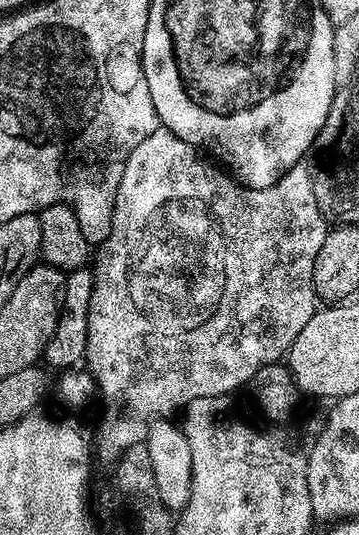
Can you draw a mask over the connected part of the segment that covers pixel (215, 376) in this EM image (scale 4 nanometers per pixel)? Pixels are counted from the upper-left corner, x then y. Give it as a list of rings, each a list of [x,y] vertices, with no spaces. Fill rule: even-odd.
[[[159,128],[156,132],[152,132],[152,136],[148,136],[148,140],[136,144],[136,148],[132,151],[132,156],[128,156],[128,164],[124,164],[124,176],[120,176],[120,188],[116,192],[116,204],[112,212],[112,232],[108,232],[108,240],[104,240],[96,250],[96,257],[92,262],[94,274],[94,291],[91,294],[91,303],[88,304],[88,332],[87,332],[87,350],[85,355],[85,365],[88,367],[90,375],[94,378],[94,383],[98,385],[98,394],[100,402],[102,398],[102,423],[98,426],[98,450],[96,446],[96,454],[102,458],[110,458],[116,460],[128,448],[143,445],[150,437],[150,428],[159,420],[169,419],[174,413],[185,411],[188,404],[192,404],[192,400],[200,400],[201,398],[211,398],[212,396],[224,396],[225,394],[233,395],[234,390],[245,387],[252,380],[252,376],[256,376],[256,372],[260,372],[260,368],[264,368],[264,364],[272,364],[287,357],[290,345],[296,340],[296,336],[300,336],[300,332],[304,329],[304,324],[308,324],[308,320],[312,320],[316,309],[316,295],[314,292],[314,265],[316,258],[320,256],[320,246],[324,244],[324,236],[328,229],[328,219],[322,213],[320,204],[316,200],[316,192],[312,184],[312,176],[310,175],[310,167],[306,164],[294,166],[284,177],[279,178],[278,183],[268,188],[256,188],[251,190],[249,186],[242,185],[241,182],[235,180],[225,169],[219,168],[209,157],[200,153],[199,147],[188,144],[184,140],[180,140],[180,136],[176,136],[171,130]]]

